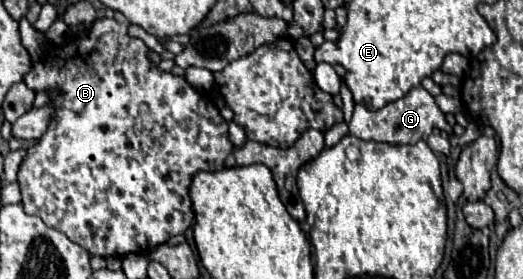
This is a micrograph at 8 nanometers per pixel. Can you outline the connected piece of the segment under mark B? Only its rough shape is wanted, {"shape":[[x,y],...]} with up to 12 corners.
{"shape":[[114,18],[32,66],[22,204],[92,256],[194,222],[232,144]]}

